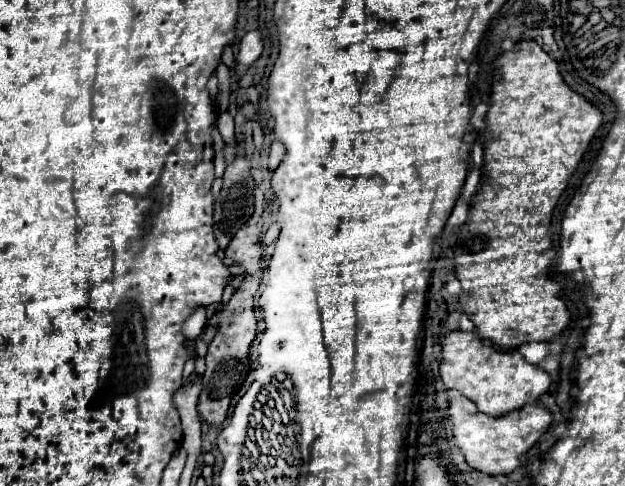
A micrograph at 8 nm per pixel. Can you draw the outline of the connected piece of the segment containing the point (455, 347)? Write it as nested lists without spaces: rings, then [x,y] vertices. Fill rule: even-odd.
[[[450,332],[442,342],[440,376],[450,390],[458,390],[470,398],[480,412],[488,416],[502,416],[536,402],[552,384],[550,374],[524,360],[518,350],[498,350],[482,344],[472,332]]]

